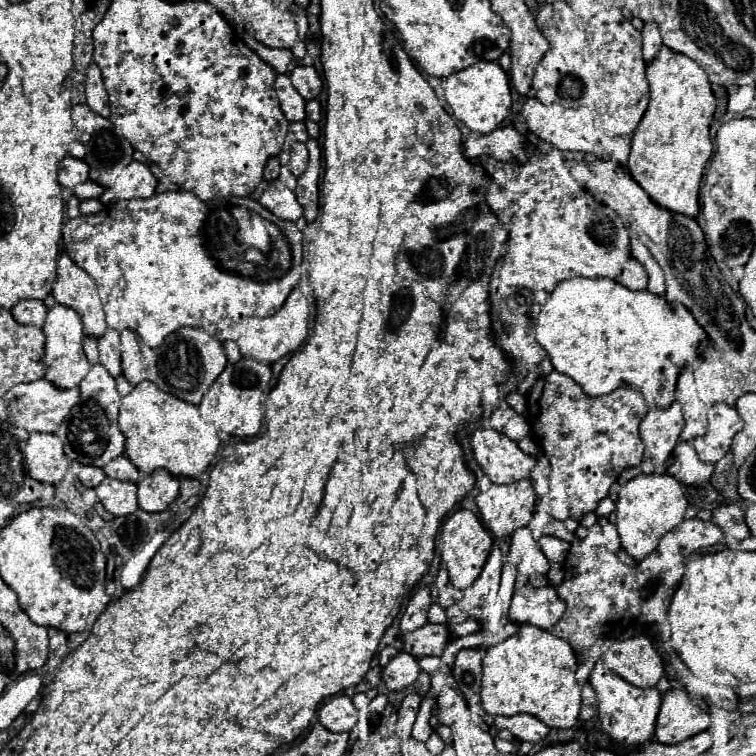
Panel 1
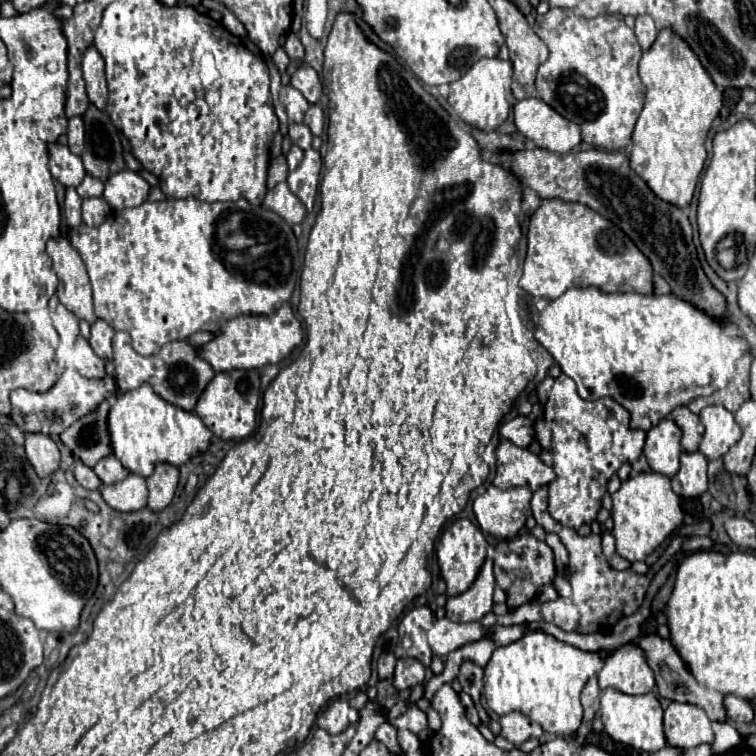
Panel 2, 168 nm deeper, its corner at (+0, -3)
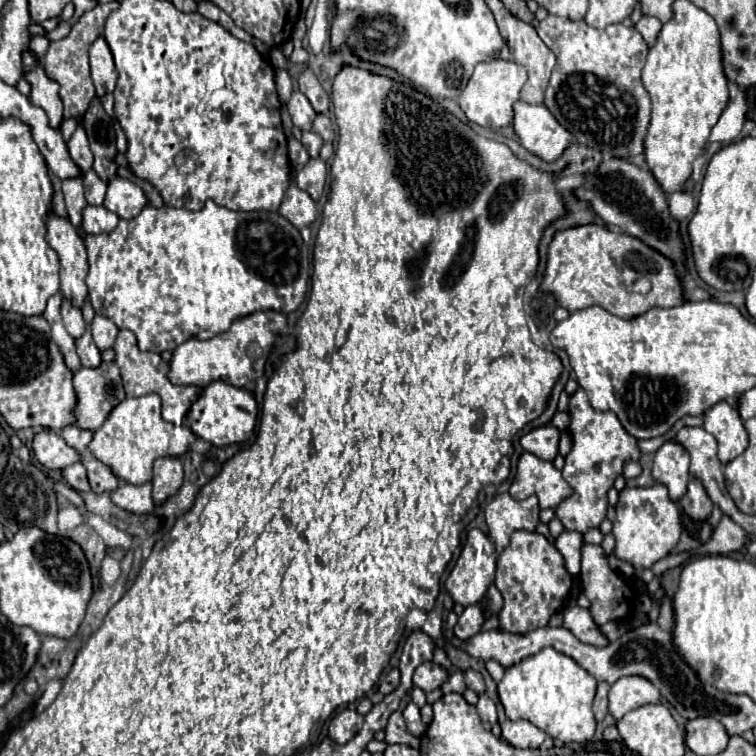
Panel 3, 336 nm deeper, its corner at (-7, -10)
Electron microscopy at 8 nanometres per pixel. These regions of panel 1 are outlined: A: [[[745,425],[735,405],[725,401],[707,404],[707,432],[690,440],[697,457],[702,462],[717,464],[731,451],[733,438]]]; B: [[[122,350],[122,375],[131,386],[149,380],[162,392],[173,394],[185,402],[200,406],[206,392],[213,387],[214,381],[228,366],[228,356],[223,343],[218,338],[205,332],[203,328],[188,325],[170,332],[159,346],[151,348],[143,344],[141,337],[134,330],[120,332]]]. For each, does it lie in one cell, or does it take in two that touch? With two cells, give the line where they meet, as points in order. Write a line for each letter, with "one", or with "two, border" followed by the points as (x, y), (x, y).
A: one
B: one

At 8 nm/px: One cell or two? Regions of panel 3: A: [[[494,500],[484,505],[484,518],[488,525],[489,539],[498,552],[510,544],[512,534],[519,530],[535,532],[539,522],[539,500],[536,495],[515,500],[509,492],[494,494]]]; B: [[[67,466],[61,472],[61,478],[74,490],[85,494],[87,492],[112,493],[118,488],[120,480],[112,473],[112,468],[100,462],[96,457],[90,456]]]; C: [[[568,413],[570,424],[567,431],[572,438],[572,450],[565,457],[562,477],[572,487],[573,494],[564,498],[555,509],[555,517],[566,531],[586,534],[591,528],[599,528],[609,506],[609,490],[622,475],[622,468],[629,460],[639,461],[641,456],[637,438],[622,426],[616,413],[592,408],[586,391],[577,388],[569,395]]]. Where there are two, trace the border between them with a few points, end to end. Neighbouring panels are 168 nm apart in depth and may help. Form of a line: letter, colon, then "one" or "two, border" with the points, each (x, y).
A: one
B: two, border (83, 460), (82, 463), (86, 470), (87, 482), (91, 490)
C: one

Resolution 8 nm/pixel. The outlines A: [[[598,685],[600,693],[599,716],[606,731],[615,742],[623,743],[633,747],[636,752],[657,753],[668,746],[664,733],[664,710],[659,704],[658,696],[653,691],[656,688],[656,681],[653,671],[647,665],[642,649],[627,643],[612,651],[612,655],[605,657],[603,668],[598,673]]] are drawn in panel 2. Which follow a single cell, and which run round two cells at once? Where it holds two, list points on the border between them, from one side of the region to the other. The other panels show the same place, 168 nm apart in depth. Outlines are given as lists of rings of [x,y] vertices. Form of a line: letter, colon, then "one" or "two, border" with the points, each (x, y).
A: two, border (601, 690), (612, 687), (627, 694), (652, 692)

